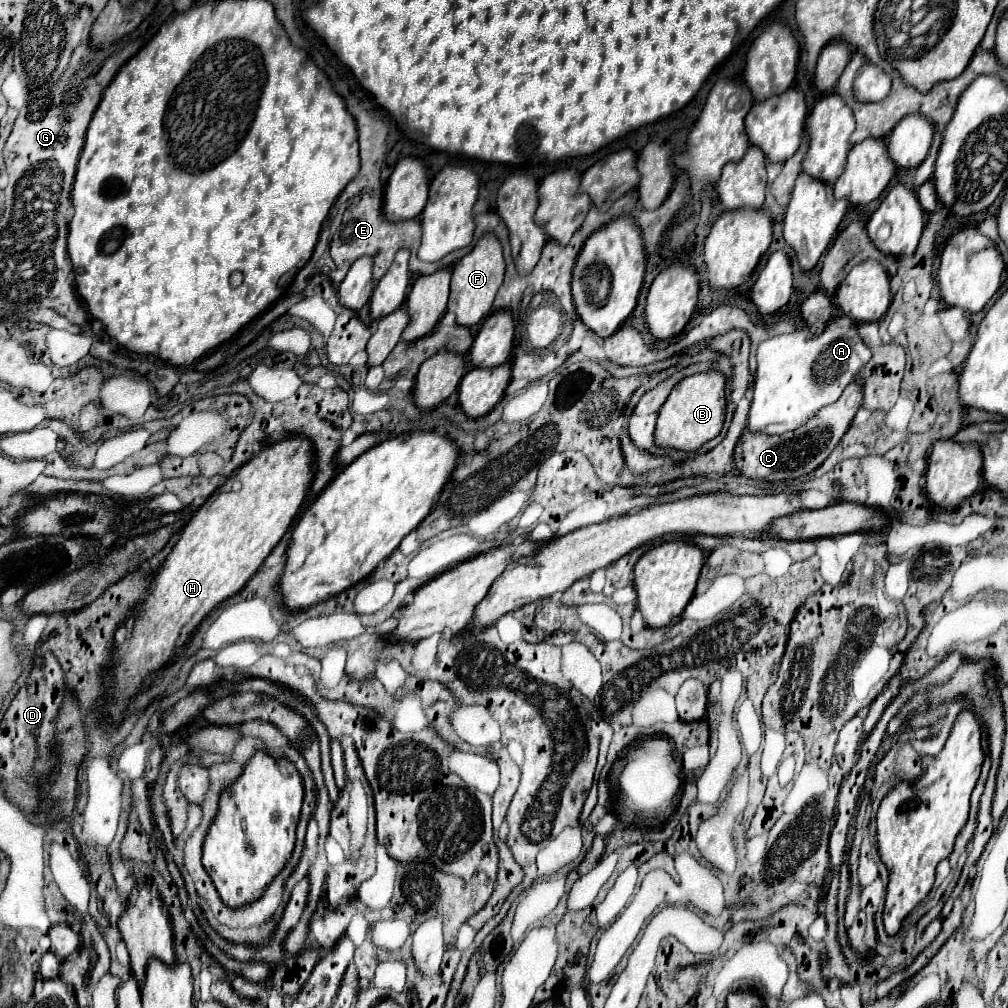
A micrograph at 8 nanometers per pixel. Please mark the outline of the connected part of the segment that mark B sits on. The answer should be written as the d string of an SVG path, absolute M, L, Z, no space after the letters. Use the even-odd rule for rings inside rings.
M706 371L706 373L684 377L670 391L666 403L662 405L662 411L658 413L658 423L654 431L656 443L672 449L696 451L706 441L714 439L724 425L724 413L726 413L724 383L726 377L720 371Z

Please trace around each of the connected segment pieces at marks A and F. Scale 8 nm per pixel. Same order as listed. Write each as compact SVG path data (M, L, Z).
M826 325L822 333L810 335L810 329L796 329L770 337L758 345L758 369L754 381L754 399L748 415L748 433L782 435L806 425L822 407L838 401L844 387L870 361L870 349L858 337L856 327Z
M486 233L478 239L474 249L464 255L452 269L452 287L448 299L448 311L456 315L456 323L464 327L472 327L486 319L492 313L492 303L496 297L498 287L504 279L504 257L502 245L494 237L494 233Z

